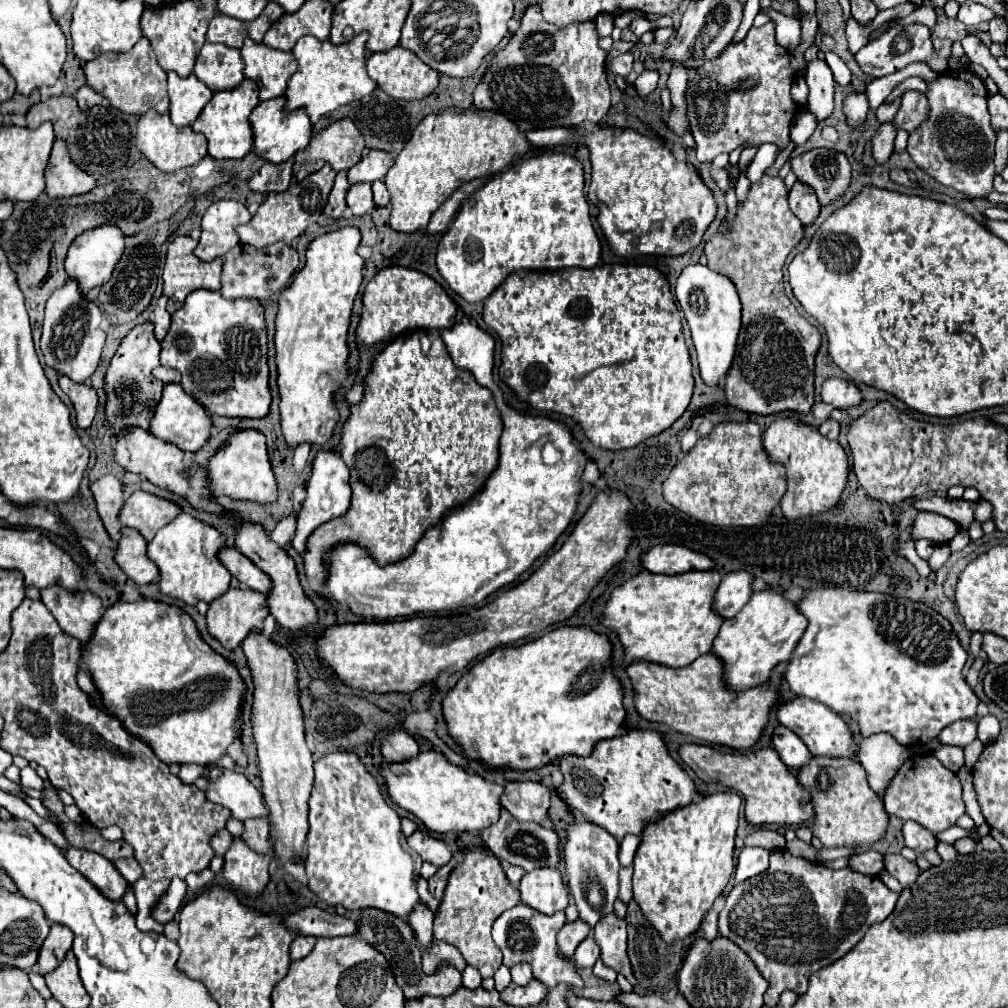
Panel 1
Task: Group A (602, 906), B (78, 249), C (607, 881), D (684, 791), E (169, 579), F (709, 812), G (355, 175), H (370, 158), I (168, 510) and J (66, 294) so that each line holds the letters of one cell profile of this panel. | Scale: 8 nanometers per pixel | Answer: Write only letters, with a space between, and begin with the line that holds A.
A C
B
D
E
F
G H
I
J

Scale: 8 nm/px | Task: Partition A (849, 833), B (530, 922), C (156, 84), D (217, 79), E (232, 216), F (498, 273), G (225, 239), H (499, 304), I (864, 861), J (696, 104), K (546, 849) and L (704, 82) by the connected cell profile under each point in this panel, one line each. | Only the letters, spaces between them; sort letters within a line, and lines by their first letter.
A
B
C
D
E G
F
H
I
J L
K

